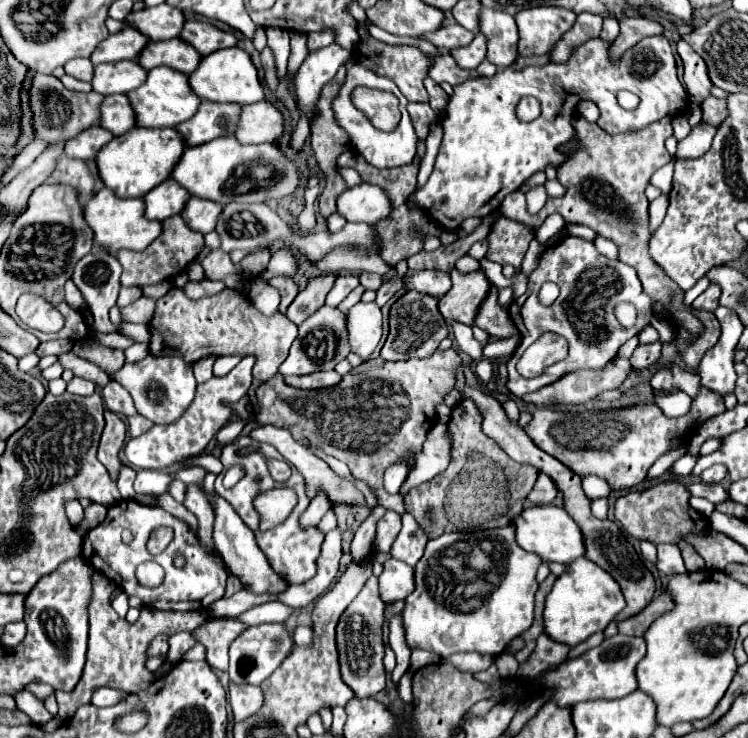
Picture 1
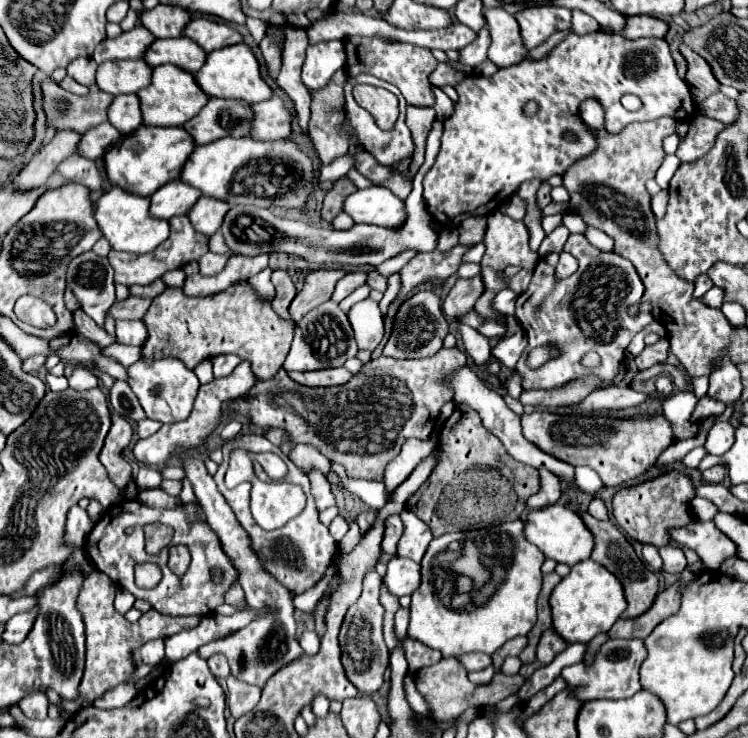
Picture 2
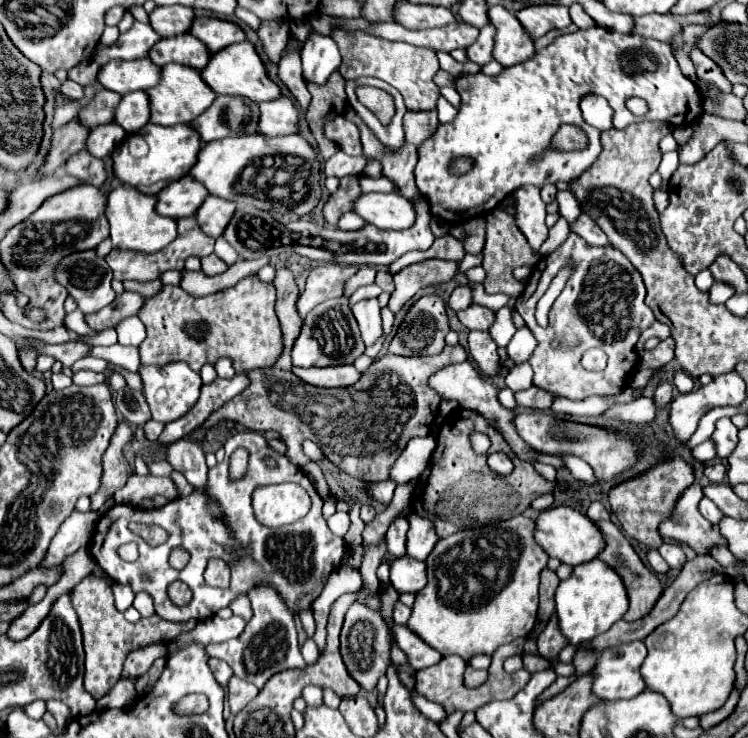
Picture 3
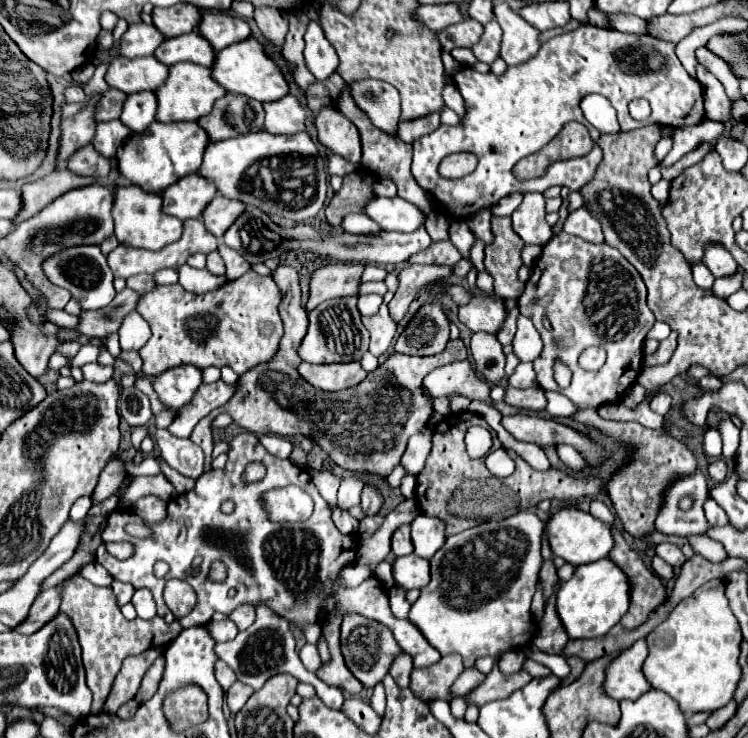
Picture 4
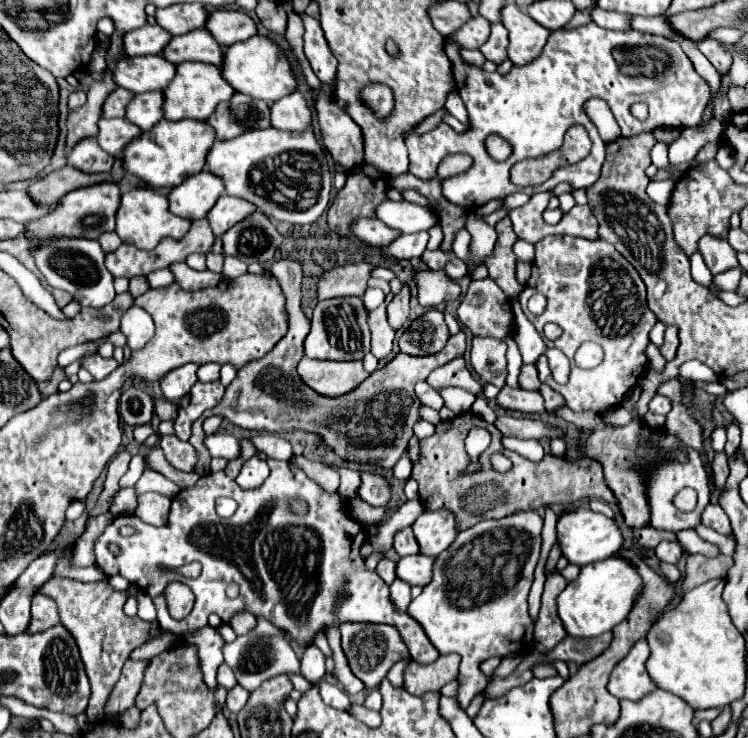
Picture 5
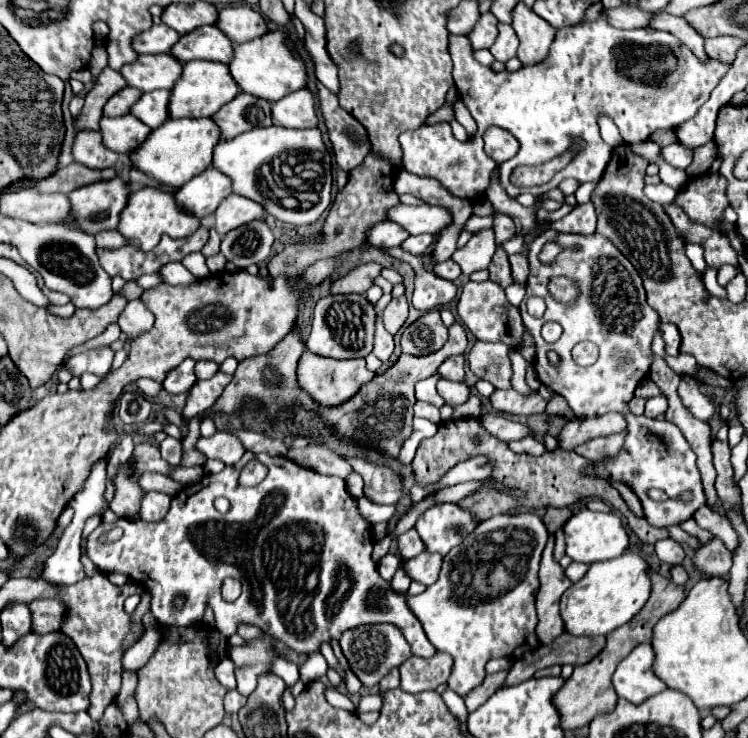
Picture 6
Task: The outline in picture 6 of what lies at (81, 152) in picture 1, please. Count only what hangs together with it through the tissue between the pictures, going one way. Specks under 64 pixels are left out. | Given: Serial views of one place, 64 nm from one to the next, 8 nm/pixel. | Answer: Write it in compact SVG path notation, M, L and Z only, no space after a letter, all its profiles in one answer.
M130 114L120 116L120 118L102 118L100 120L102 144L112 152L124 152L124 154L132 152L132 148L136 148L144 142L148 132L150 132L150 128Z

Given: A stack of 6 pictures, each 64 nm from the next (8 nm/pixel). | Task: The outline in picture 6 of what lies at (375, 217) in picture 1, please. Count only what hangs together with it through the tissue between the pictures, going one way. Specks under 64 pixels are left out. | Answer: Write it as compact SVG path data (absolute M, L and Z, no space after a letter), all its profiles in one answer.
M398 204L388 208L386 218L390 222L400 224L408 234L424 234L424 232L440 232L444 226L450 224L450 214L440 206L406 206Z

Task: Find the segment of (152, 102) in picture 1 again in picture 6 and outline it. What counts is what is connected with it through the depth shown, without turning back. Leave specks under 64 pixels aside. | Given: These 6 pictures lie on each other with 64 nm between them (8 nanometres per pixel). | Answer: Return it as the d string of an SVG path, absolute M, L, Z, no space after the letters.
M192 60L186 62L182 68L182 76L170 90L170 104L168 112L170 118L210 118L214 112L220 110L226 102L230 102L240 88L232 80L228 72L228 64L216 64L208 60Z

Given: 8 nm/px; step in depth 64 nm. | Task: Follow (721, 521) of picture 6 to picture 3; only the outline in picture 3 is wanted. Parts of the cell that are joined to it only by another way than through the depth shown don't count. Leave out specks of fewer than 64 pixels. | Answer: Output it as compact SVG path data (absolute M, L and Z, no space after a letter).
M702 498L702 500L700 500L698 510L700 510L700 514L702 514L706 520L710 520L712 524L718 524L720 518L722 518L722 512L720 512L720 510L716 508L716 504L714 504L712 500L708 500L708 498Z

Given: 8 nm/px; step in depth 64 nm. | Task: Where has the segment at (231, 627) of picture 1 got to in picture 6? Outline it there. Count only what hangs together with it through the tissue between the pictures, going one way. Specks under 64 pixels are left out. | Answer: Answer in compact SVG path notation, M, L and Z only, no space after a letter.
M224 658L214 672L216 672L216 678L222 686L226 686L228 690L234 688L234 668L232 668L232 662L228 658Z

